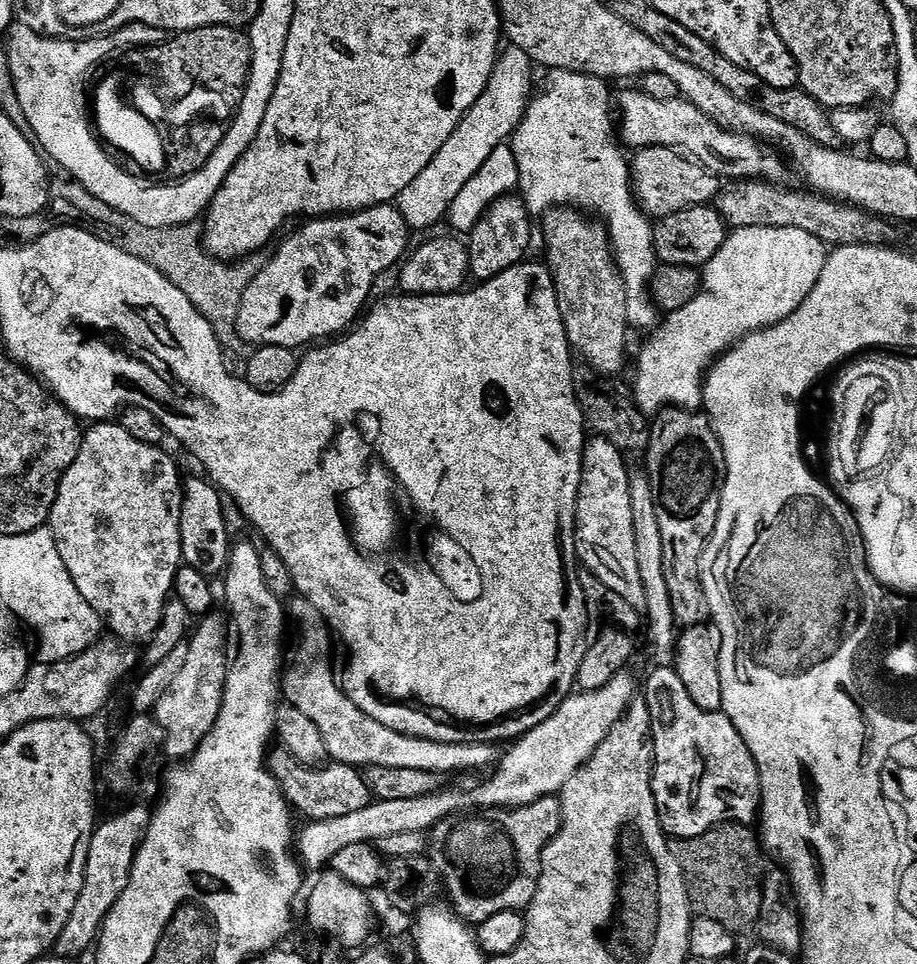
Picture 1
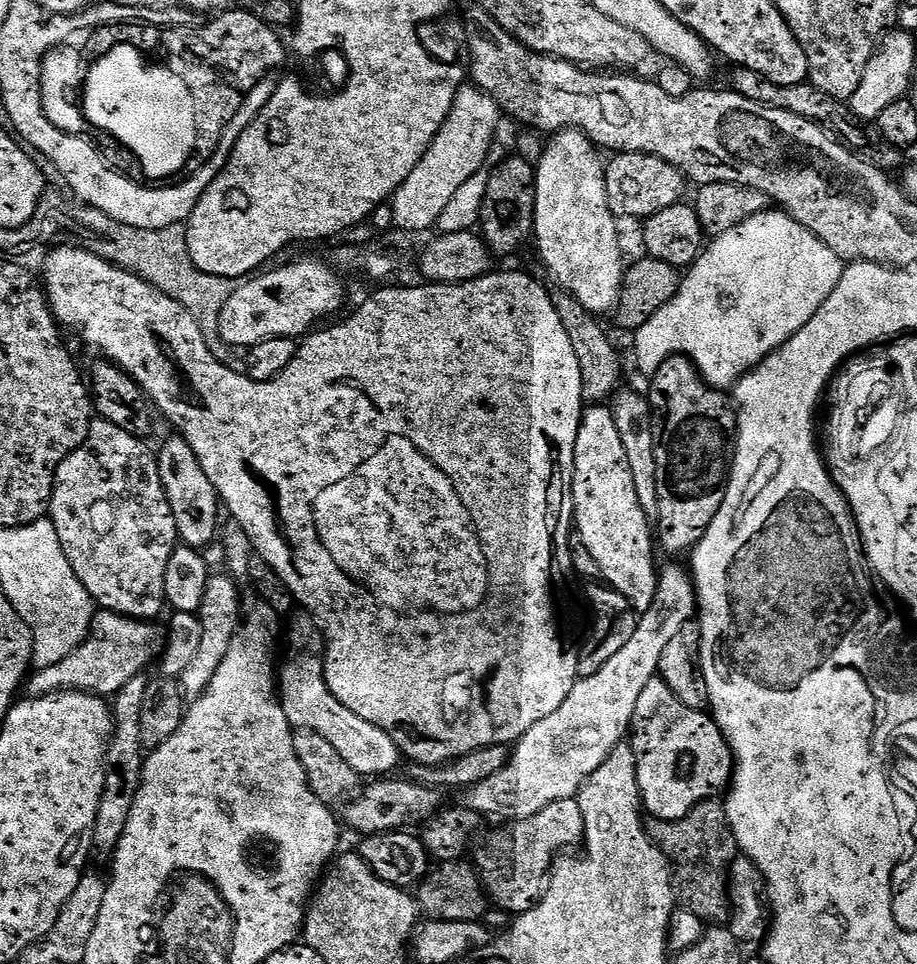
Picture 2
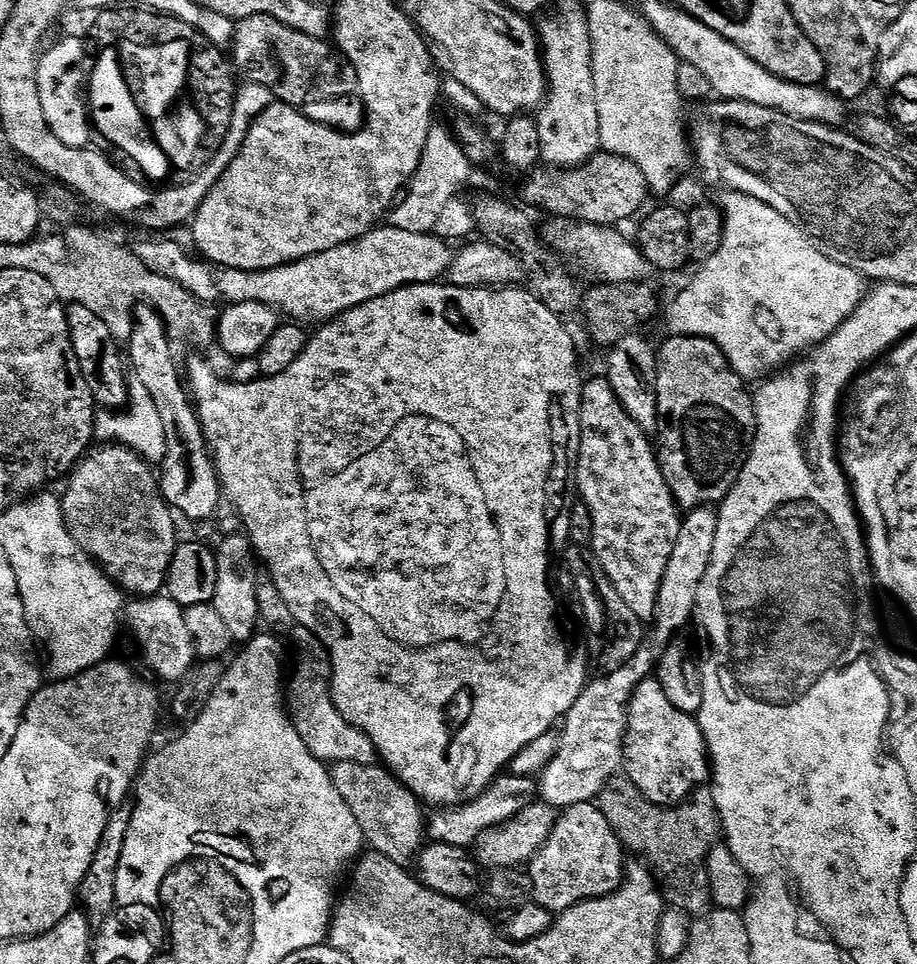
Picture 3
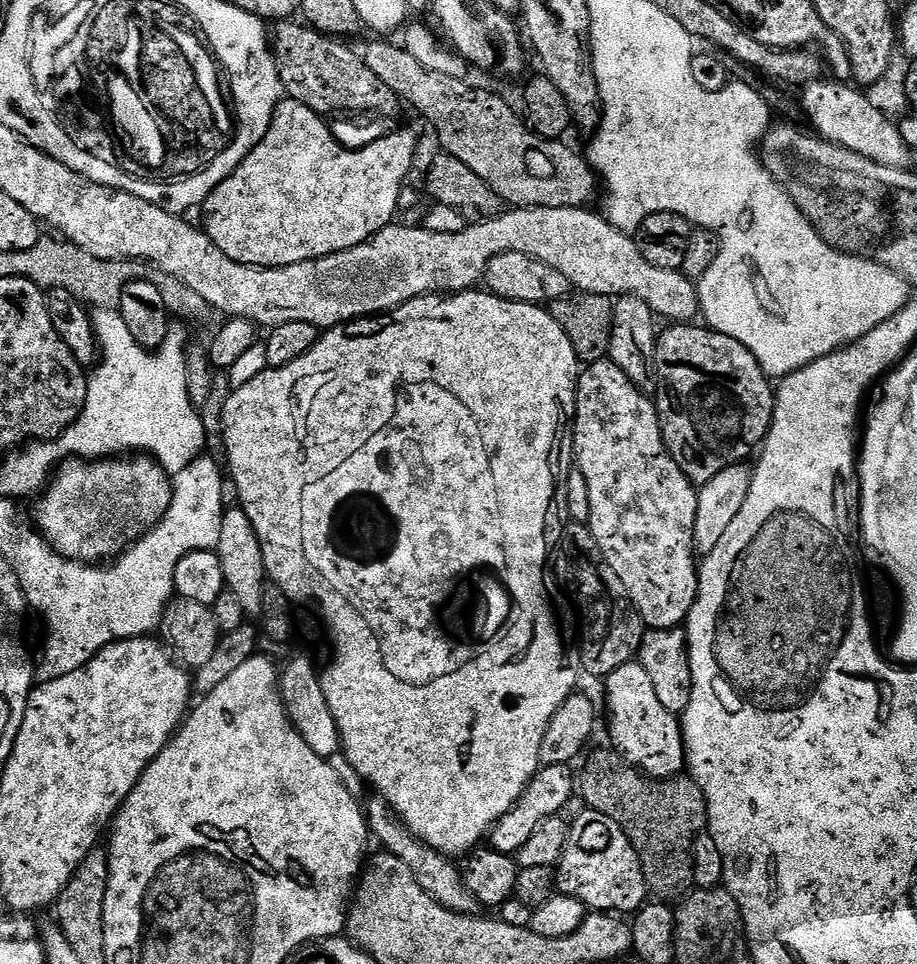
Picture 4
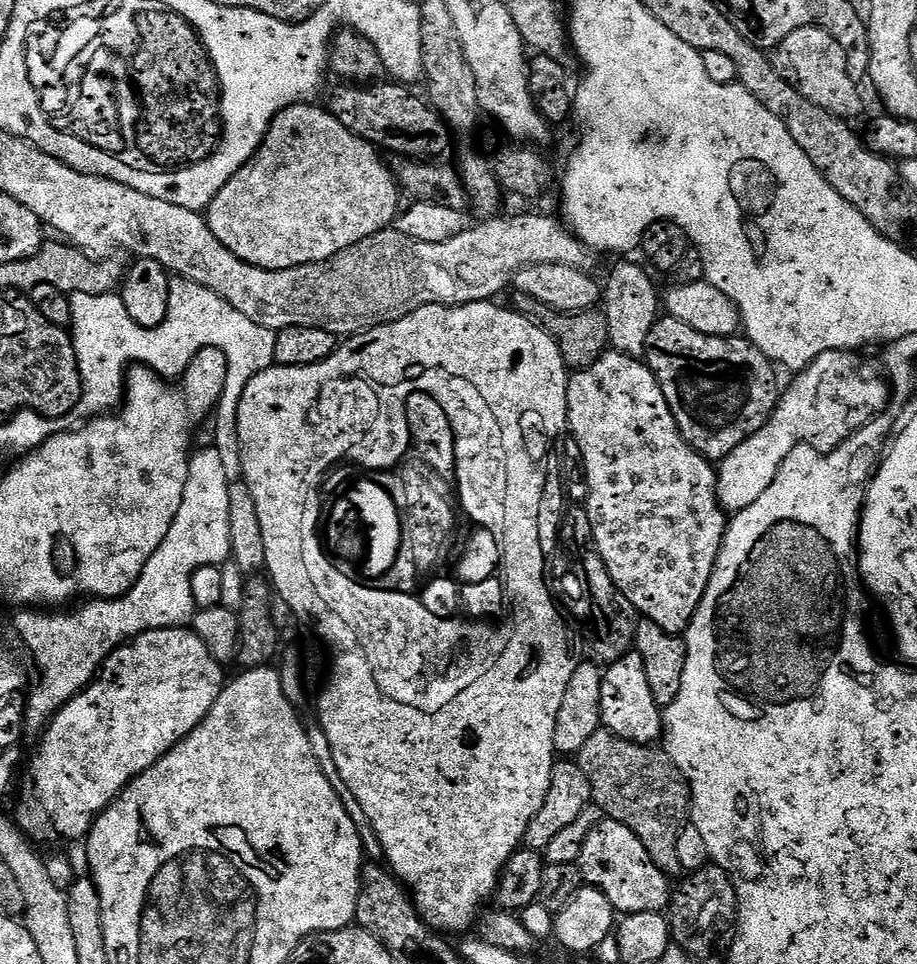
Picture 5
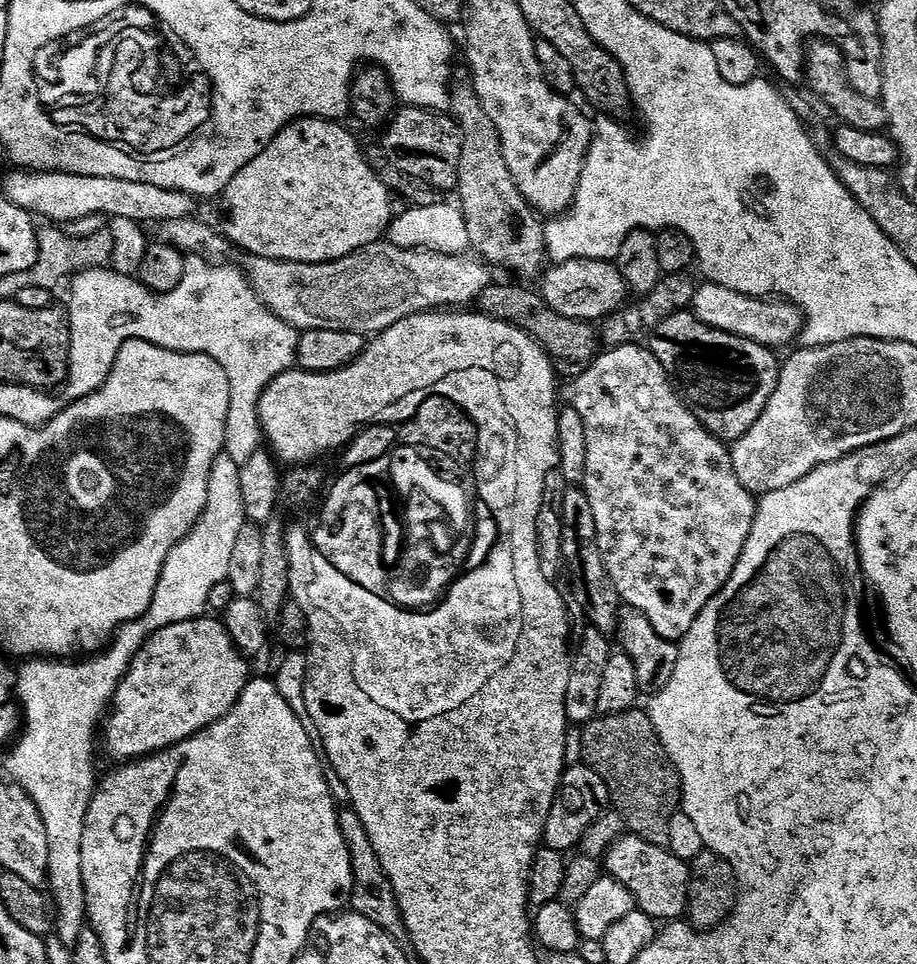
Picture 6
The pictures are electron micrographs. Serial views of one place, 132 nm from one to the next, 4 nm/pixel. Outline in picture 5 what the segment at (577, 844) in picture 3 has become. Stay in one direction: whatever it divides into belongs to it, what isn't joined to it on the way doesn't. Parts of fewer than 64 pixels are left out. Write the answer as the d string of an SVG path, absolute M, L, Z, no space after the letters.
M605 819L594 830L582 846L579 861L580 872L584 875L584 884L600 888L612 903L617 913L664 912L671 905L673 885L670 877L650 858L646 846L622 822Z

